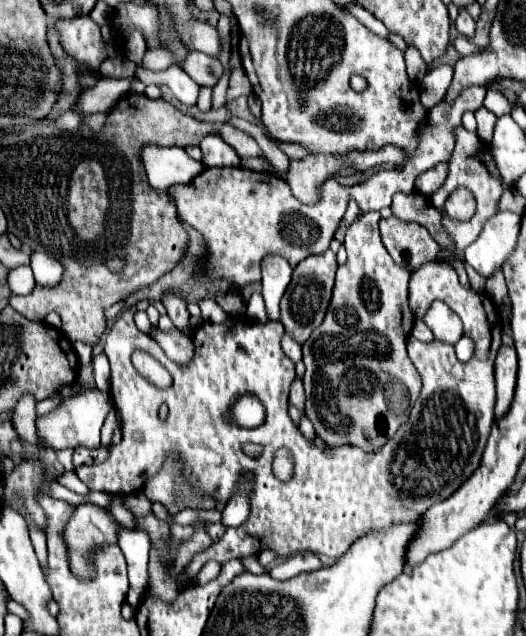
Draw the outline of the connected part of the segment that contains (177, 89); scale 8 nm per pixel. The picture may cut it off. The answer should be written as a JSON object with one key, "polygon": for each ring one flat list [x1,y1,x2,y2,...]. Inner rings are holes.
{"polygon":[[141,65,135,71,137,79,148,85,167,85,173,95,187,106,195,105,197,102,200,86,181,69,181,67,169,67,165,71,145,71]]}

